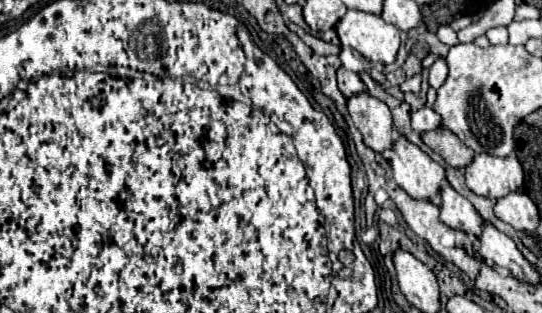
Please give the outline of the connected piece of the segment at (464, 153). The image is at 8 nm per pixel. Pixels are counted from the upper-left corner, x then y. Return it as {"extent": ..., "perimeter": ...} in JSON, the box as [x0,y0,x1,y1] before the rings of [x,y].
{"extent":[421,126,475,168],"perimeter":[[[443,126],[425,132],[421,138],[435,154],[439,154],[453,168],[465,168],[475,156],[475,152],[471,152],[471,148],[461,144],[459,138]]]}

